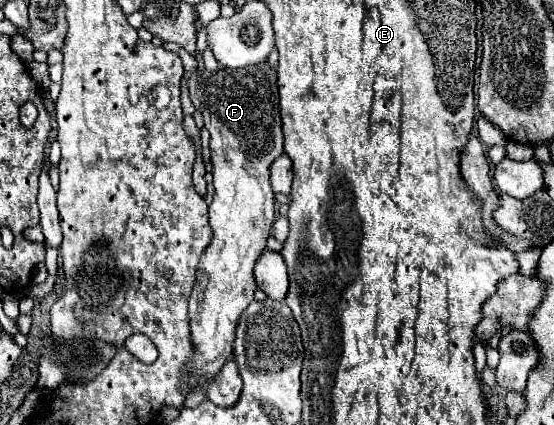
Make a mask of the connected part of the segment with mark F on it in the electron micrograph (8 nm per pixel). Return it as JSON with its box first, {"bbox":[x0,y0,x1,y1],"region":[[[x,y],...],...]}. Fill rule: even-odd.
{"bbox":[186,62,284,390],"region":[[[260,62],[258,66],[236,70],[204,70],[200,78],[198,84],[198,72],[194,72],[188,78],[188,88],[194,106],[202,108],[204,126],[210,132],[216,192],[208,212],[214,238],[200,258],[190,296],[190,330],[196,356],[194,362],[190,362],[192,376],[186,378],[186,390],[192,390],[196,384],[206,386],[226,364],[238,318],[254,300],[256,282],[252,268],[266,248],[266,238],[274,222],[270,164],[284,152],[276,68],[268,62]],[[202,378],[206,380],[202,382]]]}

